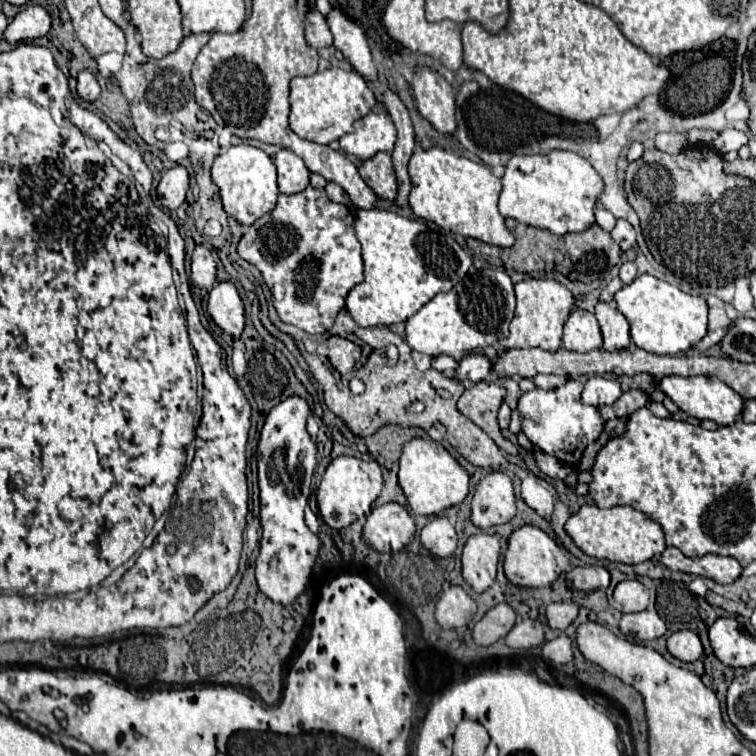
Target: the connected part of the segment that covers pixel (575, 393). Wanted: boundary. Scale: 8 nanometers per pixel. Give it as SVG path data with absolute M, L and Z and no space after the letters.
M568 378L564 386L558 386L554 390L534 388L530 392L524 392L518 400L518 412L522 416L522 432L530 438L530 442L540 448L546 454L554 454L560 462L574 466L586 444L598 438L598 434L604 428L604 420L598 416L598 410L594 406L586 406L580 402L582 394L582 382Z

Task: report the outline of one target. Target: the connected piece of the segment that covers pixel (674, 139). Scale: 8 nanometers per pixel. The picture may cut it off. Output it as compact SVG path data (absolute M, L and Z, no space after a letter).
M658 134L654 144L656 144L656 148L660 148L662 152L668 152L668 154L678 154L688 146L688 142L682 134Z

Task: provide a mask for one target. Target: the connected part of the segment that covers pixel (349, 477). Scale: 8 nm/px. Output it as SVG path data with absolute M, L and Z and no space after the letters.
M338 456L328 464L328 468L322 476L322 482L316 490L316 498L318 498L320 516L330 528L346 528L356 520L361 520L370 515L374 500L382 492L384 480L382 480L382 470L380 470L378 462L368 459L355 456Z

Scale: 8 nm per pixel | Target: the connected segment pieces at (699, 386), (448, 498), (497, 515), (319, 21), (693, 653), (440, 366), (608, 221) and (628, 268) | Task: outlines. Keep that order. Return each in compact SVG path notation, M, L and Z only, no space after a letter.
M664 376L662 380L654 382L658 390L662 390L682 412L698 418L698 420L714 420L718 426L734 424L736 418L742 414L742 398L722 380L716 376Z
M414 438L406 448L402 450L400 456L400 472L398 472L398 486L402 488L410 510L418 516L432 516L438 514L450 506L460 504L468 496L468 486L470 486L470 476L466 470L446 452L444 446L424 440L424 438Z
M504 472L486 474L474 492L472 524L486 530L490 526L506 524L516 514L516 496L512 480Z
M310 10L306 16L306 40L316 50L332 46L332 32L318 10Z
M680 630L674 632L668 642L668 652L678 658L680 662L696 662L702 656L702 642L698 638L698 634L690 632L690 630Z
M440 354L438 358L432 360L432 368L436 368L438 372L444 372L444 370L454 370L458 366L458 362L446 354Z
M598 204L598 208L596 208L596 224L600 228L604 228L606 232L612 232L612 228L616 224L616 218L602 204Z
M624 262L622 266L620 266L620 280L624 282L624 284L630 284L634 278L636 278L636 264L634 262Z

